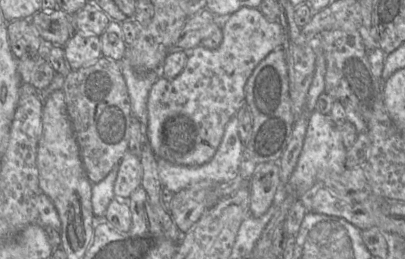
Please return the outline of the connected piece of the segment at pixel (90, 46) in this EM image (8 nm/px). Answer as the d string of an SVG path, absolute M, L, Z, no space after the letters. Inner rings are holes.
M76 31L63 46L70 70L78 70L102 56L100 36Z

